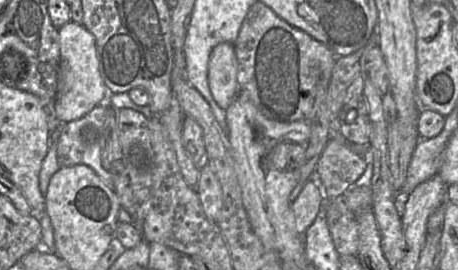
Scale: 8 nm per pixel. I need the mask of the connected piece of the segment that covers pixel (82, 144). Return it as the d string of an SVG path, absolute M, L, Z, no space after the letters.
M109 102L99 104L84 117L61 124L56 150L60 167L86 165L99 176L108 188L113 190L112 177L101 164L107 107L109 107Z

